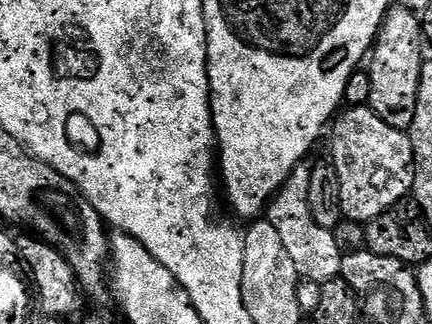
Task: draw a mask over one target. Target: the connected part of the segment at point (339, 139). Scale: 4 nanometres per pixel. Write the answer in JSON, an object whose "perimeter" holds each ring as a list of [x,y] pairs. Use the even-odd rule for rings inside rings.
{"perimeter":[[[367,105],[346,110],[330,126],[330,164],[338,172],[340,207],[344,218],[349,222],[367,224],[371,218],[405,201],[413,193],[416,157],[411,137],[403,130],[390,128],[390,124],[386,124],[386,120]]]}

